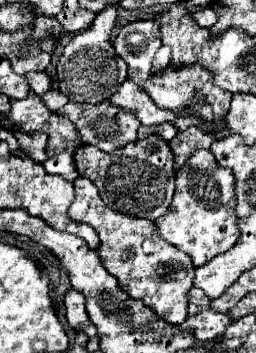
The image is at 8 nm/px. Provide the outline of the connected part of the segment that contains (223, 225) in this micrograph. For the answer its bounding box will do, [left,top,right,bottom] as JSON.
[156,149,240,267]

